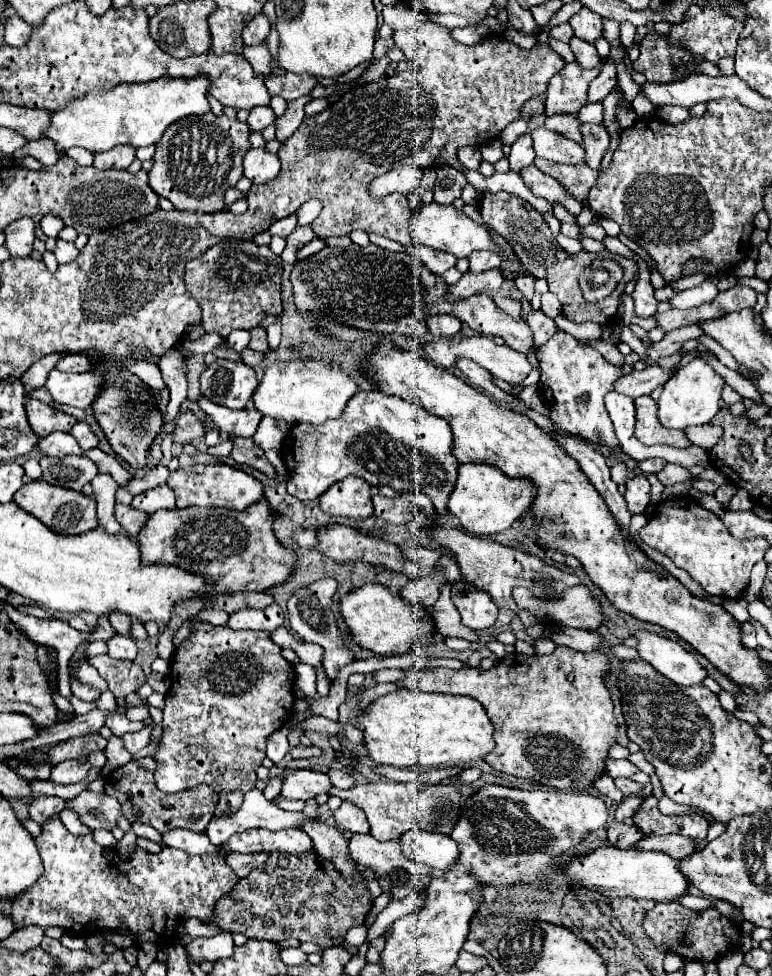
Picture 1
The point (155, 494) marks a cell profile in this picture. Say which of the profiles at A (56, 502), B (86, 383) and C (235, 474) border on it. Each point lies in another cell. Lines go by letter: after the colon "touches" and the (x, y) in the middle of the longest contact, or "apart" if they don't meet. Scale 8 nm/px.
A: apart
B: apart
C: touches (174, 494)

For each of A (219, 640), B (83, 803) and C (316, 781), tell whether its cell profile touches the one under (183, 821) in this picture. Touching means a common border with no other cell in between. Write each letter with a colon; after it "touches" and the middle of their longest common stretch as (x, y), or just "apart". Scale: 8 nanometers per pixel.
A: touches (180, 790)
B: touches (117, 801)
C: apart

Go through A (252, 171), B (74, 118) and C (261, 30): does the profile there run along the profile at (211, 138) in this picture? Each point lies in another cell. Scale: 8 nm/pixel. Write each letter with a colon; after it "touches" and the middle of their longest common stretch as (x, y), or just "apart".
A: touches (242, 160)
B: touches (178, 120)
C: apart

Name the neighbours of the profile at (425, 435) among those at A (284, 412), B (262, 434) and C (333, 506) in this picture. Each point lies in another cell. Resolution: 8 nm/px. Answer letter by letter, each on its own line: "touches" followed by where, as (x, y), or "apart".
A: touches (329, 419)
B: touches (283, 441)
C: touches (345, 477)

